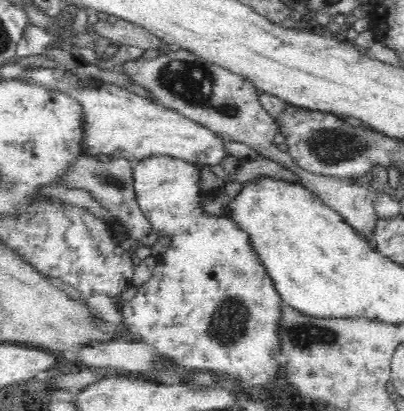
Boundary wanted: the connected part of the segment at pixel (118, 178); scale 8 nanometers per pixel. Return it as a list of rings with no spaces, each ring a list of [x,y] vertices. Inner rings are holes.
[[[81,153],[75,160],[70,161],[66,166],[66,172],[57,178],[58,185],[66,186],[69,189],[87,190],[91,196],[111,214],[117,217],[117,221],[128,230],[130,238],[141,240],[152,231],[152,225],[141,210],[136,199],[135,180],[133,177],[134,163],[121,159],[102,158]]]

